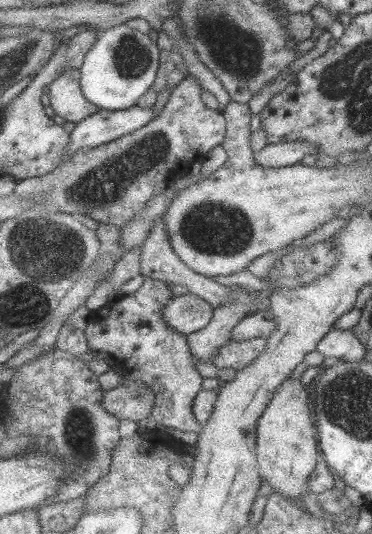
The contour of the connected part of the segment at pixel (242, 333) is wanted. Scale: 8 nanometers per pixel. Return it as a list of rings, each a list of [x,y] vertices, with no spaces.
[[[256,310],[256,312],[245,316],[232,330],[227,342],[232,340],[250,340],[251,338],[267,339],[276,331],[276,316],[268,310]]]

